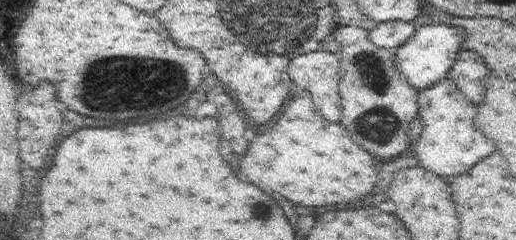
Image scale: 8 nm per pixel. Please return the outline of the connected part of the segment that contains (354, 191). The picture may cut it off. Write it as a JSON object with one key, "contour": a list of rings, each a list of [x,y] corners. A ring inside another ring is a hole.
{"contour":[[[297,97],[285,105],[281,119],[261,133],[241,159],[239,179],[279,191],[289,201],[299,205],[331,205],[355,201],[367,195],[379,181],[377,159],[353,143],[347,129],[339,123],[325,121],[309,97]],[[343,189],[343,193],[339,193]],[[341,195],[341,197],[339,197]],[[339,197],[339,199],[337,199]]]}

